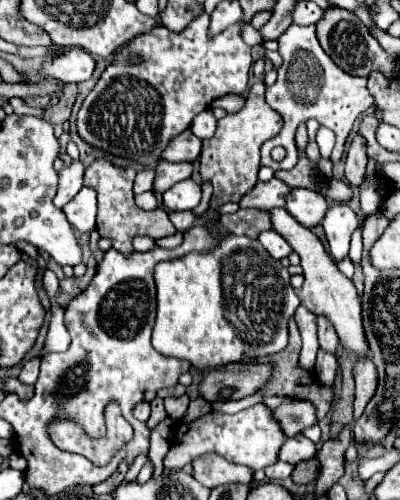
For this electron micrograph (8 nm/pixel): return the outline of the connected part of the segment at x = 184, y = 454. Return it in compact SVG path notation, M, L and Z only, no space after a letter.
M257 403L253 407L247 407L235 415L225 415L219 411L205 413L197 421L191 423L179 423L175 429L173 445L169 447L163 465L165 469L183 469L185 465L193 463L193 459L205 455L205 453L219 453L231 463L247 465L253 471L265 469L267 465L273 465L279 457L279 449L287 437L283 435L283 429L279 421L273 417L271 409L263 403Z

